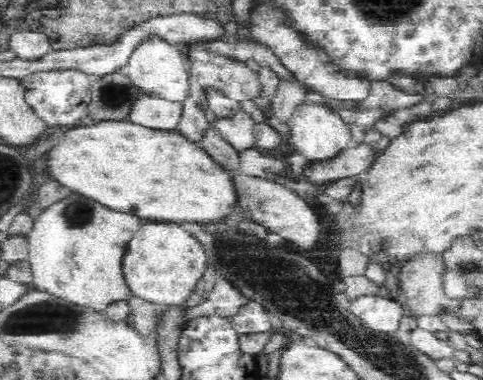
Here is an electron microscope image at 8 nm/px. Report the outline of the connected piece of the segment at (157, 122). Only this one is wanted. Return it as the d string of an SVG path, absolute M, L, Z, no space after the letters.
M143 94L131 107L127 120L159 131L177 131L183 111L184 101L170 101L159 95Z

